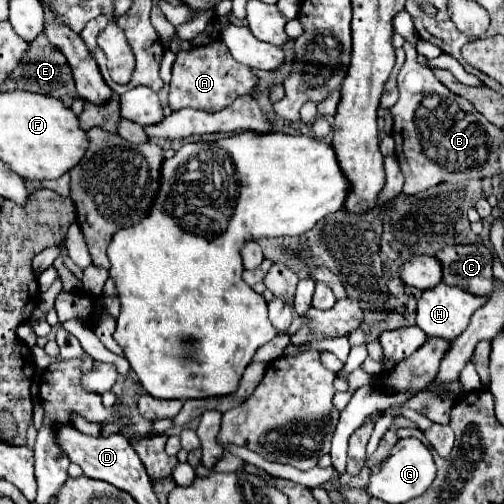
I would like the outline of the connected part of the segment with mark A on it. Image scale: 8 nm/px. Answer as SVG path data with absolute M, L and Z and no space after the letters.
M214 41L204 47L194 47L190 51L180 51L172 67L170 81L170 107L172 111L190 107L190 109L208 109L216 111L228 107L236 97L246 95L254 89L258 77L244 65L240 65L222 41Z

